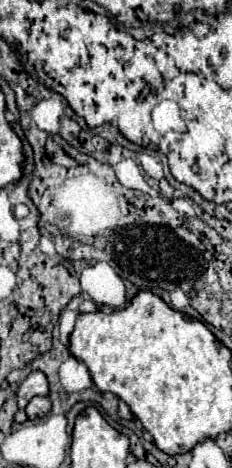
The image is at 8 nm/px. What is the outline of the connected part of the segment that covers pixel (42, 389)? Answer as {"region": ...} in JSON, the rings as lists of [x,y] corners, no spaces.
{"region":[[[34,370],[28,374],[28,378],[20,384],[18,392],[16,392],[16,400],[18,400],[18,408],[26,408],[26,404],[30,402],[30,398],[34,396],[48,396],[48,382],[44,372]]]}

